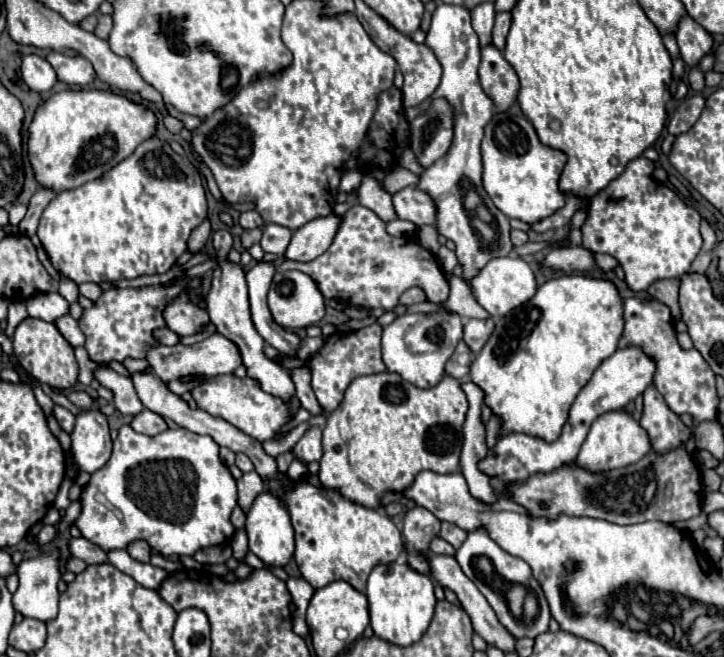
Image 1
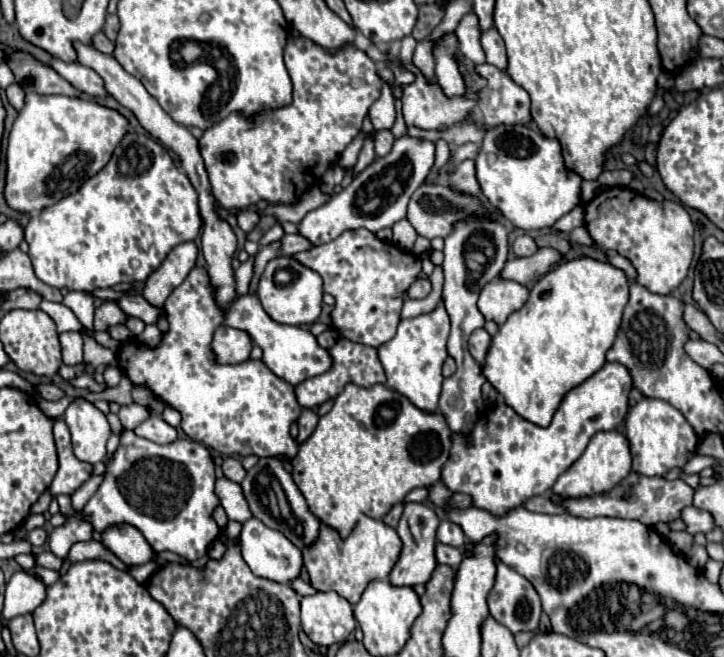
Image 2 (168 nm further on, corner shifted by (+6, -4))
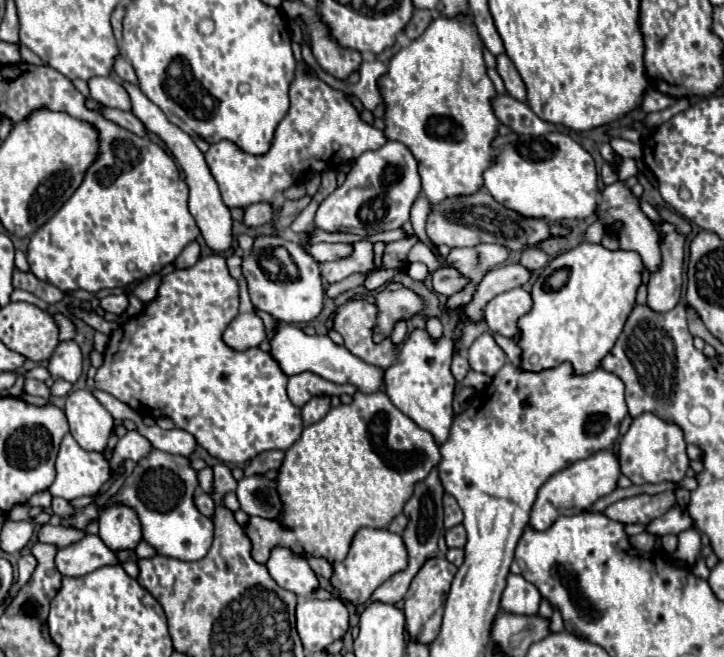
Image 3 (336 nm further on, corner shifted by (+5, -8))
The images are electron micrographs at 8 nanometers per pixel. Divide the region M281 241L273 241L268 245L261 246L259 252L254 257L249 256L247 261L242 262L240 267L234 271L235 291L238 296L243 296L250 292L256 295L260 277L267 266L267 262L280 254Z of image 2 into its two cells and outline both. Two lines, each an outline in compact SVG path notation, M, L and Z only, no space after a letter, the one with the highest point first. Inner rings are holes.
M273 241L273 243L269 243L268 245L261 246L257 255L254 256L253 263L253 275L251 278L251 282L249 283L248 290L250 295L256 295L258 284L260 277L267 266L267 262L274 257L278 257L280 254L280 244L281 241Z
M249 256L247 261L242 262L240 267L234 271L235 276L235 291L238 296L243 296L248 293L248 286L253 275L254 257Z

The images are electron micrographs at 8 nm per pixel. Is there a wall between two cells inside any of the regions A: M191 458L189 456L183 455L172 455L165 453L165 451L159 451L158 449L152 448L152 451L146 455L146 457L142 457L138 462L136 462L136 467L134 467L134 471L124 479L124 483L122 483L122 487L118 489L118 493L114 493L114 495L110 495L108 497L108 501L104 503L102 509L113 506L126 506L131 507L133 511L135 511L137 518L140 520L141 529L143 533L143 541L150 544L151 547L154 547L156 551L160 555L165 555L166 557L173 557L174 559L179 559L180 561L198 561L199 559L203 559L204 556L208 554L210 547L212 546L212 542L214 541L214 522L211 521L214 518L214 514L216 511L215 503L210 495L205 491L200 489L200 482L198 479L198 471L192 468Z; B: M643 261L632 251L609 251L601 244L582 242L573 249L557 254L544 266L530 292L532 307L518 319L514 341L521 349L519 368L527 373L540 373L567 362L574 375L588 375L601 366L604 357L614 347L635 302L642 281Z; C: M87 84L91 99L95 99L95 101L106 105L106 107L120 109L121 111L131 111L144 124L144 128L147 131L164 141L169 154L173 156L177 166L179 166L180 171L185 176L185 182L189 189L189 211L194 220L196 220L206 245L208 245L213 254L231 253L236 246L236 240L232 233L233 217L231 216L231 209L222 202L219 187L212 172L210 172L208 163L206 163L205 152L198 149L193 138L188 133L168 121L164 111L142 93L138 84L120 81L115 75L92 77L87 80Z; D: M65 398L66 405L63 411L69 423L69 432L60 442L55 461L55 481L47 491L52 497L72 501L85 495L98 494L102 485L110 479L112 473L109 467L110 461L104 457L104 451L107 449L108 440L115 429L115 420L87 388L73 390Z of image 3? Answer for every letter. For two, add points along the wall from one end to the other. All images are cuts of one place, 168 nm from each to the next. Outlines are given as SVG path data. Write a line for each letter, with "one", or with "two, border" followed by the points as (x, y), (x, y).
A: two, border (199, 489), (194, 493), (195, 506), (210, 520)
B: one
C: two, border (120, 81), (120, 85), (128, 95), (131, 110)
D: two, border (69, 431), (71, 436), (84, 449), (103, 453)

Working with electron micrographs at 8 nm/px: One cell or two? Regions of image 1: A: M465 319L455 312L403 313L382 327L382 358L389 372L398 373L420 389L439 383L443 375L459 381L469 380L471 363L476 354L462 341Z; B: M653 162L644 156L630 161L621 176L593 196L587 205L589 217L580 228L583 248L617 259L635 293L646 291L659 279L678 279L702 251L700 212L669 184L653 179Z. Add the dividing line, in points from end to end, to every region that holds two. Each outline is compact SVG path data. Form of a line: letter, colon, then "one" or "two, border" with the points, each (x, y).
A: two, border (461, 340), (456, 344), (444, 365), (444, 372), (446, 374)
B: one

